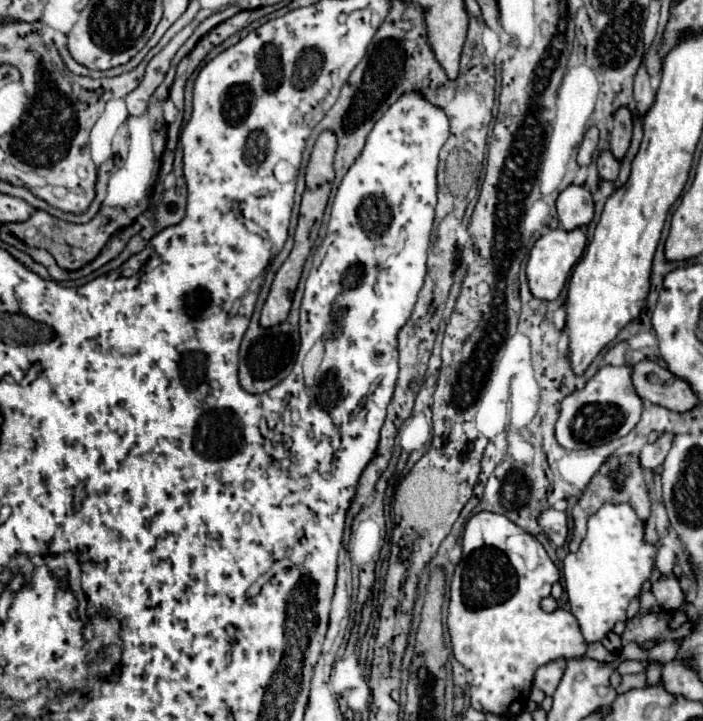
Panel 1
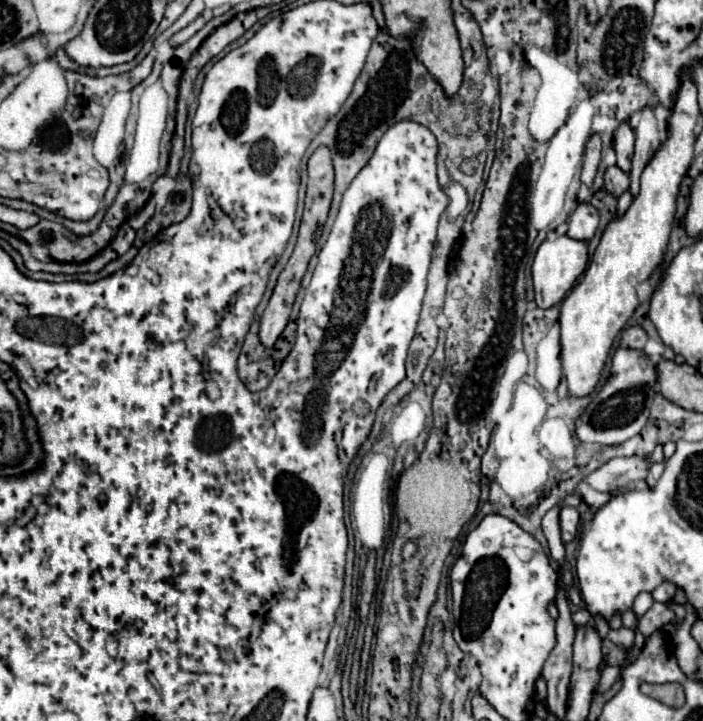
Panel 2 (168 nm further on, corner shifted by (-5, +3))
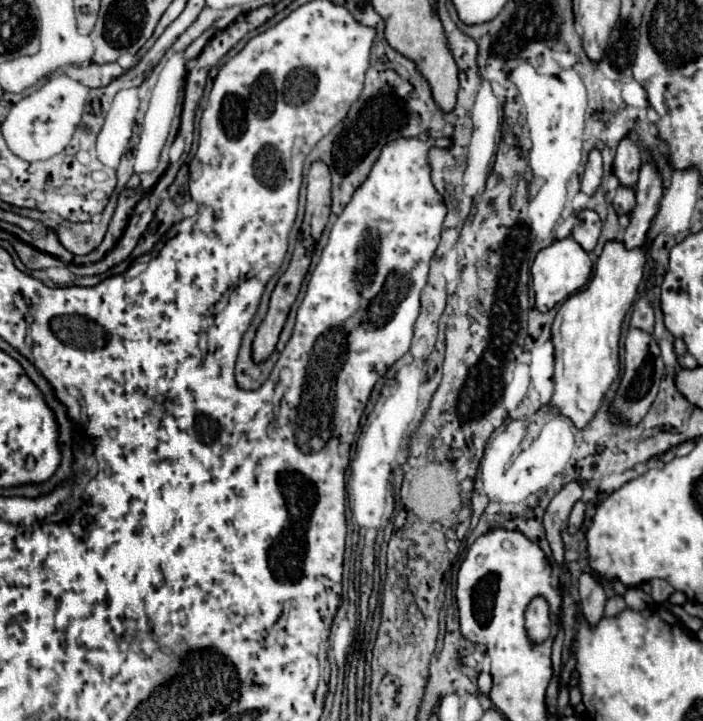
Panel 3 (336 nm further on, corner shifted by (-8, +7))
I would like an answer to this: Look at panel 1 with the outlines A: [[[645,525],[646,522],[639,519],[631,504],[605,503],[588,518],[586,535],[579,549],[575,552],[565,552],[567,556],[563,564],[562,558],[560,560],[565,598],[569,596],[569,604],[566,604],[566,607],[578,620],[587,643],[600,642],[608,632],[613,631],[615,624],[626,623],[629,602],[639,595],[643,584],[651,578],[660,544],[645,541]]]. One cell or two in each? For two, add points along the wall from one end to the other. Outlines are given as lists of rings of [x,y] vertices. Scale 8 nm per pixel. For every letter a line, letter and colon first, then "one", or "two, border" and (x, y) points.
A: one

